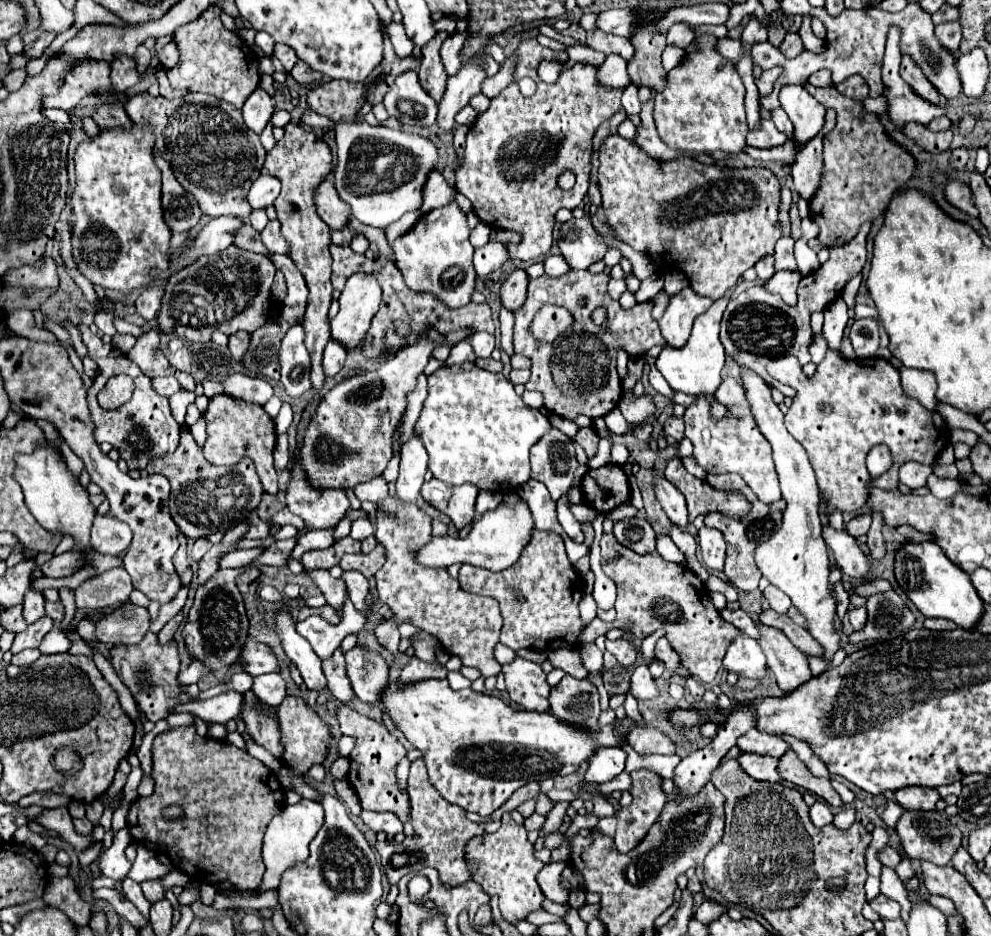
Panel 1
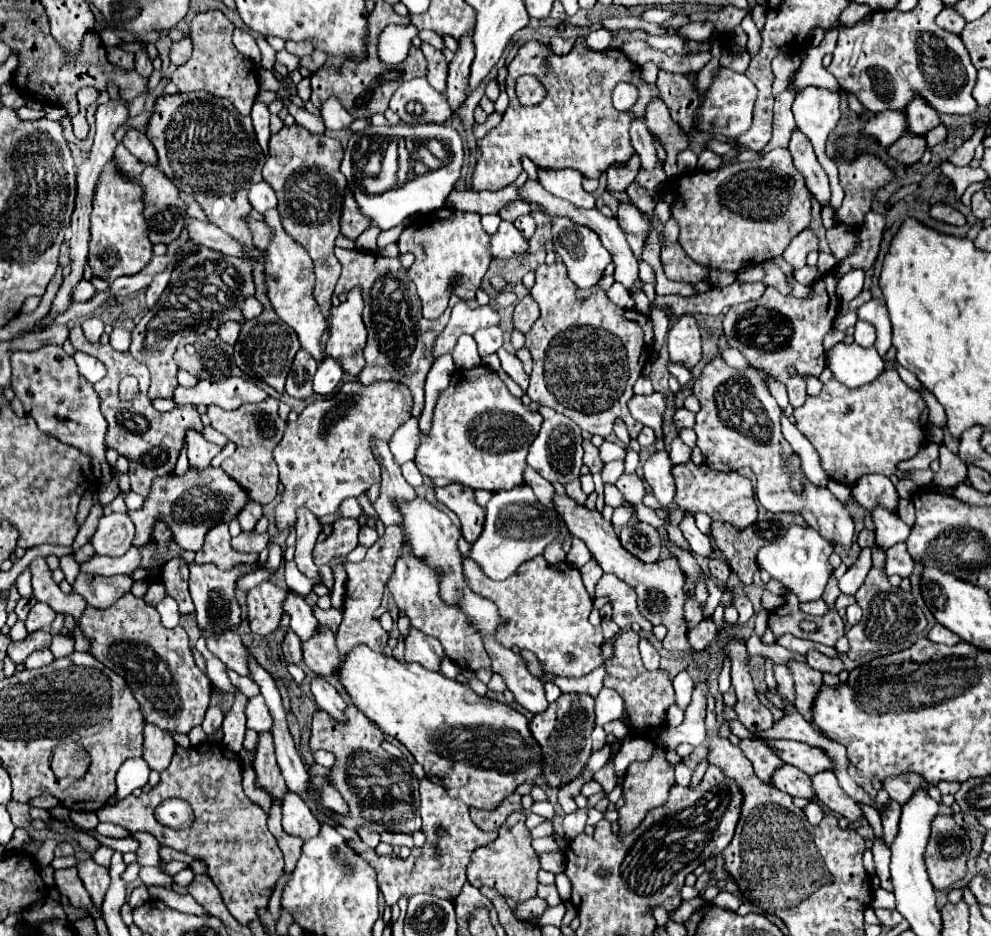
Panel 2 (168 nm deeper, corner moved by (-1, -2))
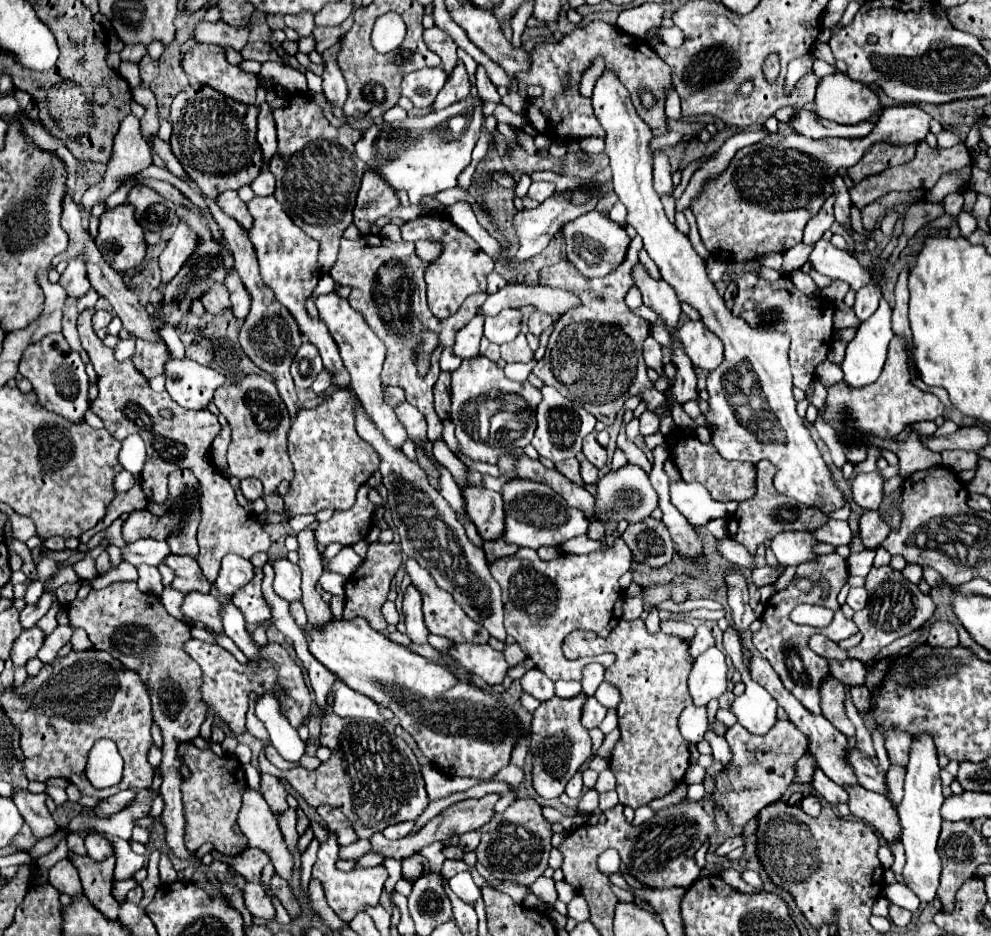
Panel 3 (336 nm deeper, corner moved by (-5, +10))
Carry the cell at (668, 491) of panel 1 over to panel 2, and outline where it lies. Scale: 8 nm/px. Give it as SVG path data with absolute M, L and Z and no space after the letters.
M687 512L683 514L679 530L683 532L685 540L689 542L693 554L697 554L697 556L709 556L711 554L711 540L709 540L709 536L699 532L699 528L695 526L695 518L691 514L687 514Z

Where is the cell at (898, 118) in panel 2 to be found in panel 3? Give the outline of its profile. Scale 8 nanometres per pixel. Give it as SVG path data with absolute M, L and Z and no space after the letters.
M801 108L797 110L797 114L789 120L793 132L809 136L809 138L827 138L827 136L847 136L847 138L863 138L871 132L871 128L875 126L875 120L865 120L863 124L855 124L855 126L847 126L847 124L837 124L831 120L825 120L821 116L817 116L815 112Z

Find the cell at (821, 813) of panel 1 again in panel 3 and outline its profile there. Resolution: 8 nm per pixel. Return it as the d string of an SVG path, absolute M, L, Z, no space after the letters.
M815 796L803 798L799 806L801 806L801 810L807 812L809 816L819 816L819 812L821 812L821 802L819 802L819 798L815 798Z

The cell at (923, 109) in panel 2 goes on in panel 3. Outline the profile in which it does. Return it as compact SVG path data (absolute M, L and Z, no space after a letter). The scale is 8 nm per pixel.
M899 106L897 110L883 110L881 120L875 124L871 134L865 138L807 138L799 134L791 136L769 136L757 144L751 144L747 148L741 148L735 158L731 160L729 168L713 182L707 184L701 198L697 198L691 206L691 212L697 220L697 228L701 234L701 240L705 248L727 262L749 262L757 260L771 252L787 252L795 244L803 240L803 228L805 224L821 210L827 196L833 194L833 176L843 170L855 166L869 146L877 142L887 144L917 144L925 140L929 132L931 116L917 106Z

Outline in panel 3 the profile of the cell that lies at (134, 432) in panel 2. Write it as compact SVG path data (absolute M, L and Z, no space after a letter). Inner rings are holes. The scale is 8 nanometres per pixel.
M95 308L83 310L79 316L79 324L77 324L81 344L87 350L87 354L91 356L91 362L93 362L95 372L99 376L99 396L97 396L97 400L93 400L91 410L103 420L105 430L113 438L123 440L129 434L139 434L143 438L143 442L147 444L147 462L141 472L141 488L143 488L147 500L157 502L157 504L167 502L167 496L169 496L167 476L173 470L187 468L197 476L197 480L201 482L201 490L203 490L201 536L197 536L201 552L199 552L197 564L199 564L203 576L209 582L215 582L219 568L221 568L221 560L225 554L237 554L237 556L249 560L255 552L269 550L269 544L271 544L269 534L261 528L259 522L255 522L255 518L247 510L243 510L237 504L235 492L233 492L229 480L213 466L213 462L209 458L211 442L219 434L221 424L219 424L217 416L213 416L209 410L187 410L187 408L175 404L167 392L153 392L147 378L135 370L131 360L117 362L113 356L113 350L103 346L103 342L95 334L95 330L91 326L93 314L95 314ZM161 408L171 408L173 418L165 420L159 414Z

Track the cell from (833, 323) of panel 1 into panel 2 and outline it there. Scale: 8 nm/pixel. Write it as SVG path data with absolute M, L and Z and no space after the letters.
M837 342L827 352L827 366L835 378L849 388L869 384L885 370L883 358L875 348L859 348L855 342Z

